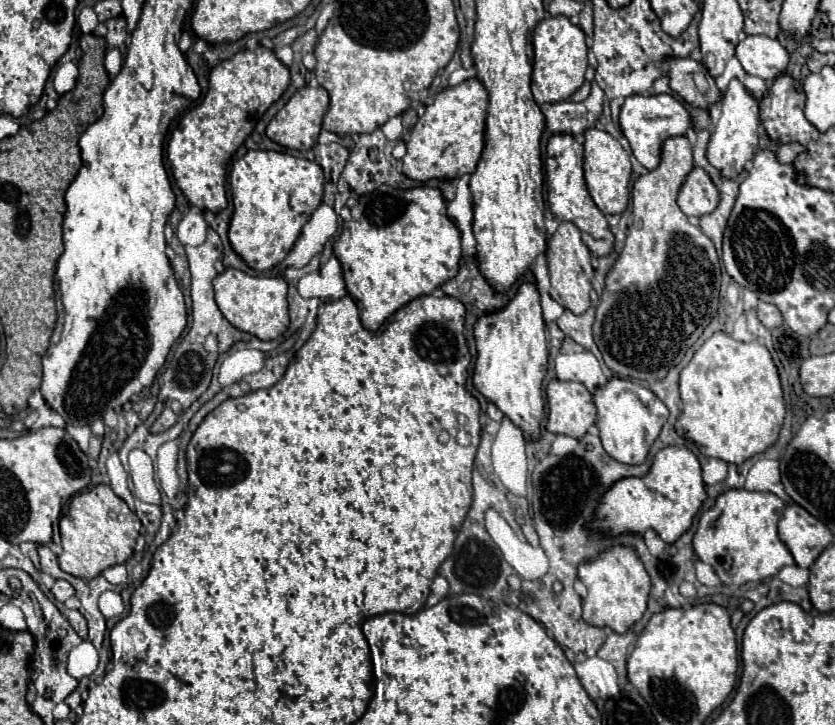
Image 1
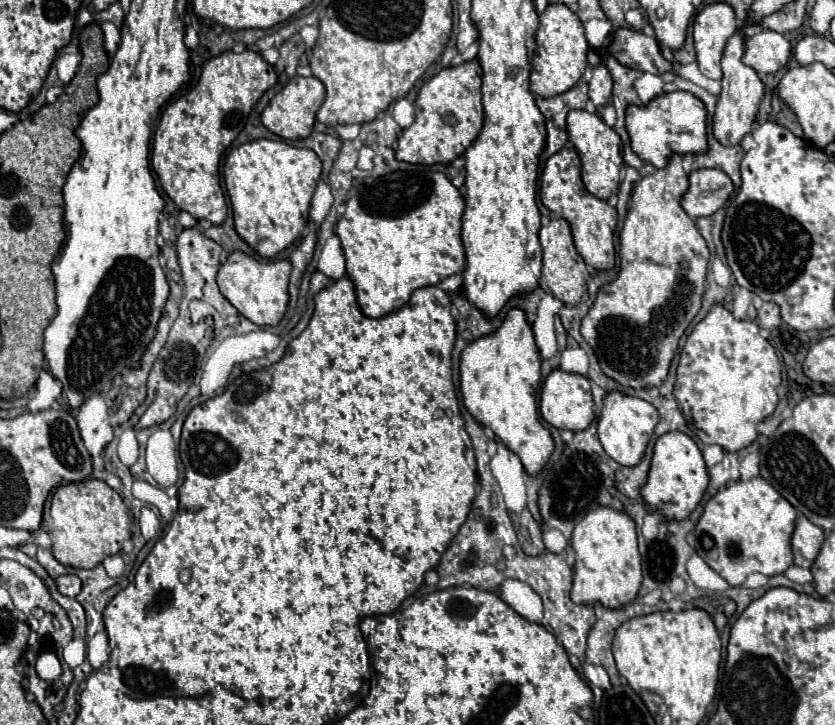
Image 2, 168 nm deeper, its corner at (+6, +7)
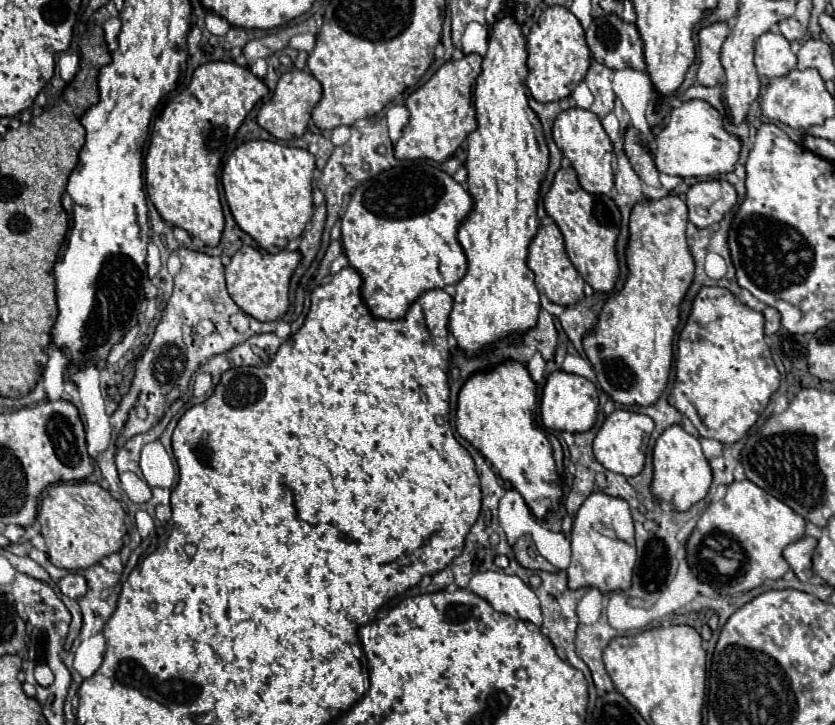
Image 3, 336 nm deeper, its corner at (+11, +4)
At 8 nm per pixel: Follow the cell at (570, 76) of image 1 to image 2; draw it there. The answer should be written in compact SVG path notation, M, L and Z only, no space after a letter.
M550 3L546 11L540 15L540 27L536 33L536 53L532 59L530 73L530 91L540 97L556 97L572 89L586 65L588 65L588 41L584 37L584 25L576 13L572 13L562 3Z

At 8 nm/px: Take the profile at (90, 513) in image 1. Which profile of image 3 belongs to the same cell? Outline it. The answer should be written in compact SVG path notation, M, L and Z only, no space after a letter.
M91 482L49 486L45 492L45 498L41 500L36 519L32 525L36 525L35 532L37 534L30 539L31 544L38 550L43 550L57 568L65 568L71 572L87 570L93 564L101 562L101 558L105 558L113 552L119 552L123 546L123 536L127 534L125 510L123 510L121 502L117 502L109 494L109 490L103 490L99 484L91 484Z

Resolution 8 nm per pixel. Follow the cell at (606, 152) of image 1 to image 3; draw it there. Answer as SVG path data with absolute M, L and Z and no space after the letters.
M571 108L557 116L553 124L553 140L561 148L561 152L571 160L579 184L589 194L609 194L613 188L613 144L603 130L599 118L591 110Z

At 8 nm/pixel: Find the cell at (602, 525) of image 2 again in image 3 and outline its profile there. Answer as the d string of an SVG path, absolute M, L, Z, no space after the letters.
M603 492L591 494L579 508L571 530L571 564L567 568L567 586L571 590L597 588L599 592L627 590L635 566L635 538L629 504Z

